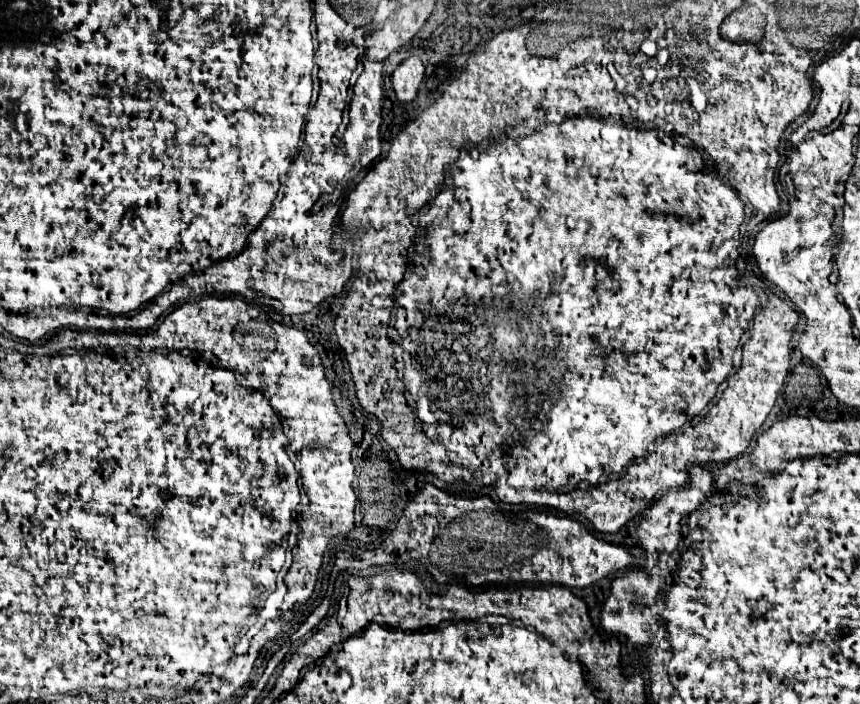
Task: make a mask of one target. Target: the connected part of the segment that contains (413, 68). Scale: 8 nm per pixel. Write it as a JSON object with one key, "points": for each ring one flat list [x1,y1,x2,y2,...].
{"points":[[412,56,404,60,392,74,392,88,400,102,410,102,416,98,418,86,424,78,424,64,420,58]]}

